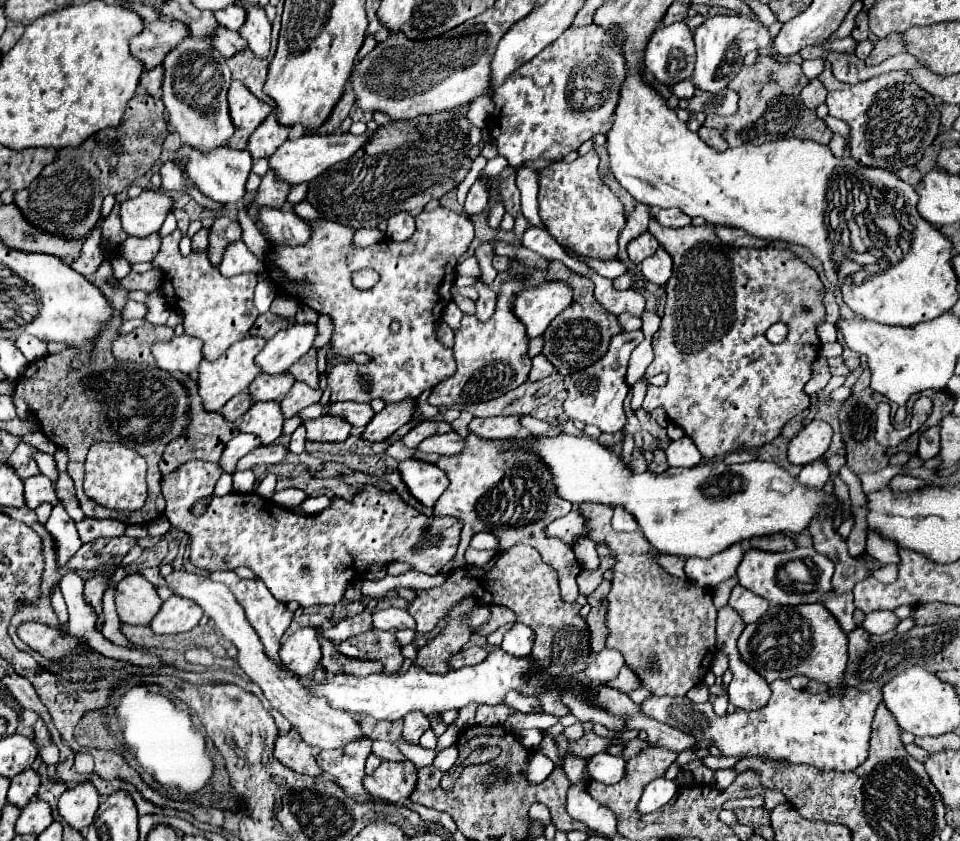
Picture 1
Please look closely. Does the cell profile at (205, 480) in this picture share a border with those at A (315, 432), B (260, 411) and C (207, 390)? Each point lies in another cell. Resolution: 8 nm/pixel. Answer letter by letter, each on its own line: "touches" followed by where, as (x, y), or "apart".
A: apart
B: apart
C: apart

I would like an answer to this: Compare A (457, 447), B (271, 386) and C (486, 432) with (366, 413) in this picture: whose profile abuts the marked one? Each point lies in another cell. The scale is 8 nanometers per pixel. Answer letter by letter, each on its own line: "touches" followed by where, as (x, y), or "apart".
A: apart
B: apart
C: apart

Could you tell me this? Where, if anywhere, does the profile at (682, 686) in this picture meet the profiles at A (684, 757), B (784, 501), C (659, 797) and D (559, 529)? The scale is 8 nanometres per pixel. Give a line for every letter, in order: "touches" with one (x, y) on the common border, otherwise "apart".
A: apart
B: touches (648, 540)
C: apart
D: touches (583, 521)

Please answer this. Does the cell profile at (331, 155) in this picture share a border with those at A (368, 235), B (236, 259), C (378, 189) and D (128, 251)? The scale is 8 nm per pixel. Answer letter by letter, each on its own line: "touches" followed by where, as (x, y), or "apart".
A: apart
B: apart
C: touches (341, 160)
D: apart

